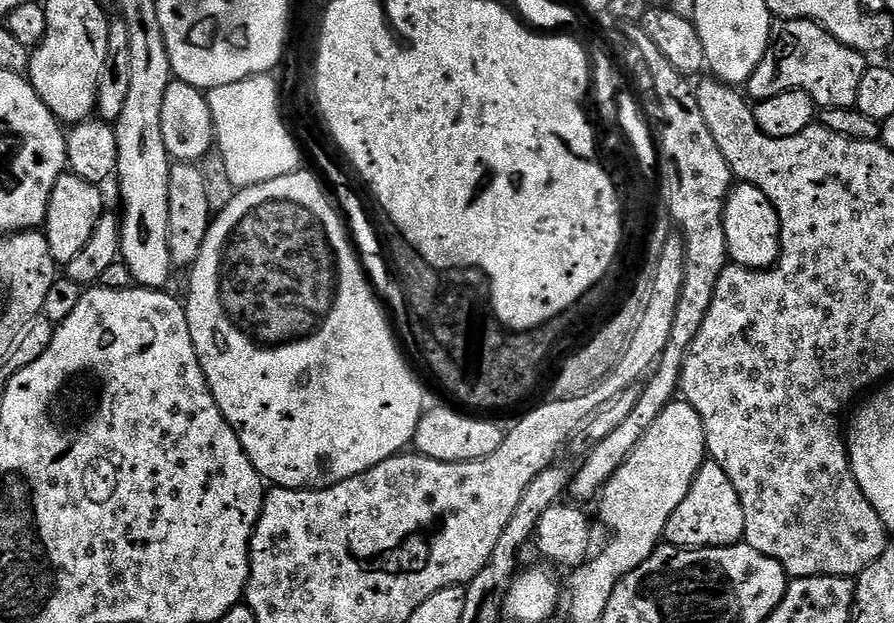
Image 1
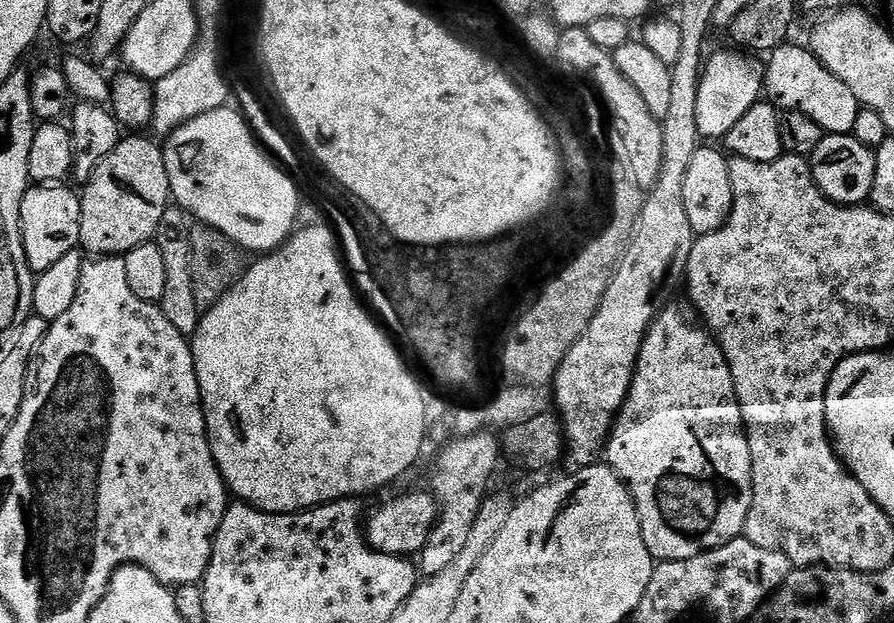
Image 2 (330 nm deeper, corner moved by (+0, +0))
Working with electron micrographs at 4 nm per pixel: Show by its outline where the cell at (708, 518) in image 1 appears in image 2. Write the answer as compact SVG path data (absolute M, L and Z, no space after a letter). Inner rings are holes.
M661 307L657 311L652 325L644 336L642 348L636 359L636 373L628 391L620 413L608 433L606 445L606 463L618 474L621 482L628 487L634 498L634 506L638 510L638 522L642 526L642 538L646 538L646 550L650 550L652 559L657 562L666 560L685 560L698 554L708 552L711 548L726 546L731 540L741 539L744 535L746 518L752 505L752 463L750 462L750 446L748 436L744 432L742 410L738 406L738 398L734 390L734 378L730 374L730 366L720 349L720 343L707 328L701 326L691 315L687 316L680 308Z

